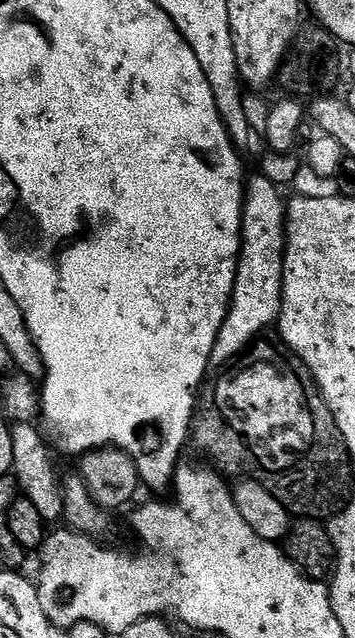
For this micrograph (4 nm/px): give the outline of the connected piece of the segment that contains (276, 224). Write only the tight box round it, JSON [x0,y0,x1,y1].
[210,173,287,368]

